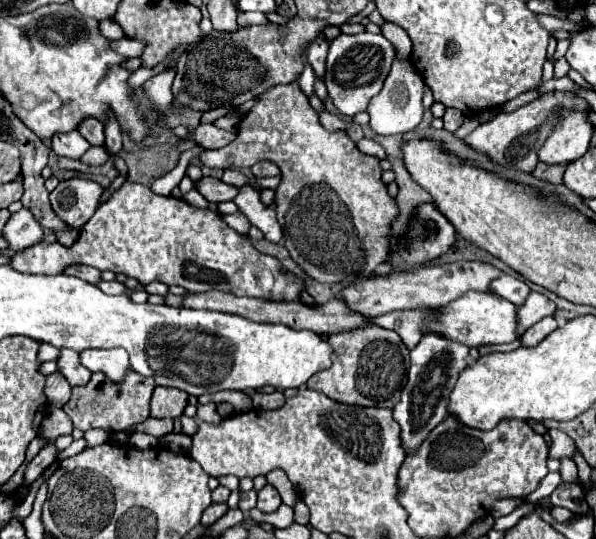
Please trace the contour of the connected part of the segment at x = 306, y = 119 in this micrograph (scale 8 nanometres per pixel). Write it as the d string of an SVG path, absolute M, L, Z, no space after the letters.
M297 83L275 85L255 99L251 111L247 111L237 127L237 137L213 153L201 153L201 163L205 167L225 169L225 167L251 167L257 161L273 161L281 169L282 180L275 189L277 219L285 231L283 243L291 257L317 281L335 283L347 281L361 275L375 275L377 265L385 263L389 253L389 225L397 215L395 201L387 195L387 187L381 181L381 167L377 157L363 155L355 143L349 139L347 131L329 131L321 125L319 115L309 105L307 95Z

